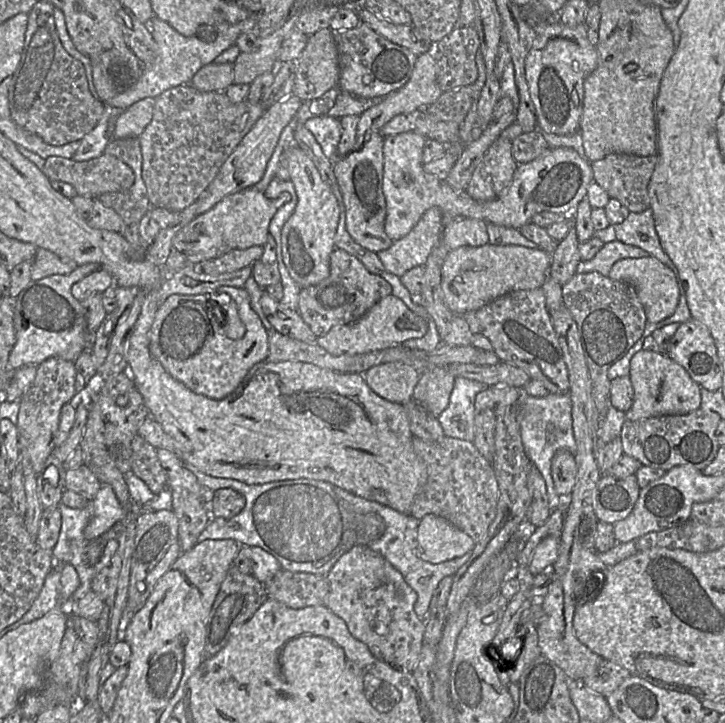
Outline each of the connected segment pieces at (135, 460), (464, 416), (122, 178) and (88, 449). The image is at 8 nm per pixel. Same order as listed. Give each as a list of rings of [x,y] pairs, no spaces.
[[[136,436],[132,441],[131,472],[143,480],[156,495],[167,487],[167,474],[158,459],[157,450],[140,436]]]
[[[455,377],[448,406],[437,416],[445,436],[474,439],[475,398],[487,387],[484,383]]]
[[[105,153],[94,159],[83,162],[52,156],[46,159],[41,171],[50,181],[56,180],[69,183],[75,188],[76,195],[92,198],[94,200],[108,192],[127,191],[135,180],[134,172],[128,165],[114,156]]]
[[[96,398],[95,403],[93,403],[91,408],[87,408],[87,410],[89,410],[87,422],[83,437],[78,447],[82,450],[83,453],[83,464],[87,466],[96,475],[102,485],[109,485],[110,487],[112,487],[119,502],[124,507],[132,507],[134,505],[131,502],[128,488],[124,481],[124,476],[117,469],[104,443],[103,421],[100,411],[96,406]]]

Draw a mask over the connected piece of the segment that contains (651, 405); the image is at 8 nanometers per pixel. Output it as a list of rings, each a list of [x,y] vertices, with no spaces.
[[[647,350],[638,351],[630,361],[629,378],[633,386],[633,403],[626,412],[626,418],[630,421],[638,421],[663,415],[685,415],[701,406],[701,387],[694,382],[687,371],[673,361],[666,353],[658,353]]]

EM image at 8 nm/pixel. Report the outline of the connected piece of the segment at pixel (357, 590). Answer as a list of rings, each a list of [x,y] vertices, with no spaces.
[[[357,545],[338,559],[326,577],[329,593],[323,606],[343,619],[352,636],[366,644],[374,656],[402,671],[411,672],[418,662],[424,644],[425,620],[415,613],[417,593],[407,584],[403,575],[368,546]]]

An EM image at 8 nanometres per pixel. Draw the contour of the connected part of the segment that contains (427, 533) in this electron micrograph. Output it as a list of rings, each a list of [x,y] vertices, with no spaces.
[[[427,514],[419,520],[418,550],[422,560],[439,564],[473,550],[474,540],[447,519]]]

